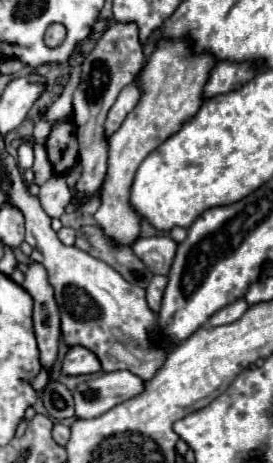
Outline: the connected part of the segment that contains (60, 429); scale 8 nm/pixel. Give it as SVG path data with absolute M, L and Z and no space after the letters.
M54 424L52 436L54 436L54 440L56 440L60 446L64 446L64 444L68 442L68 438L70 438L70 428L68 428L66 424Z

